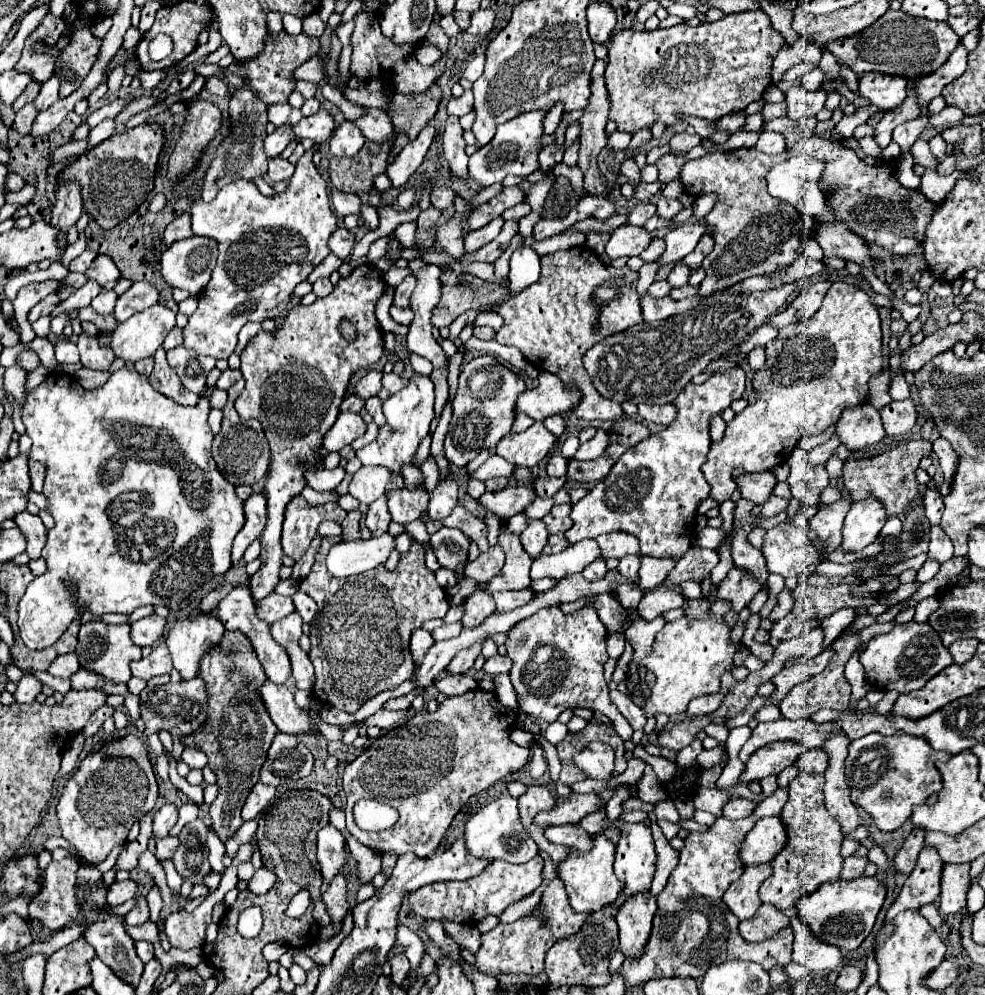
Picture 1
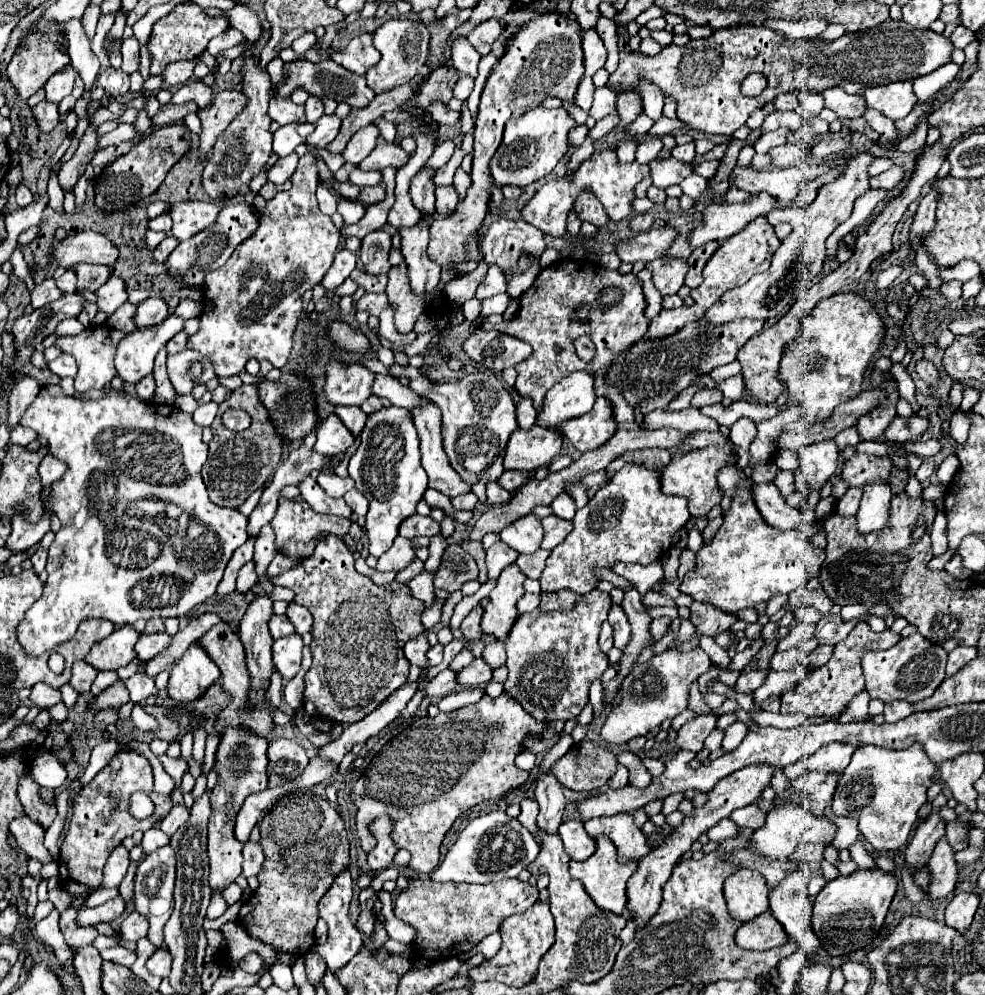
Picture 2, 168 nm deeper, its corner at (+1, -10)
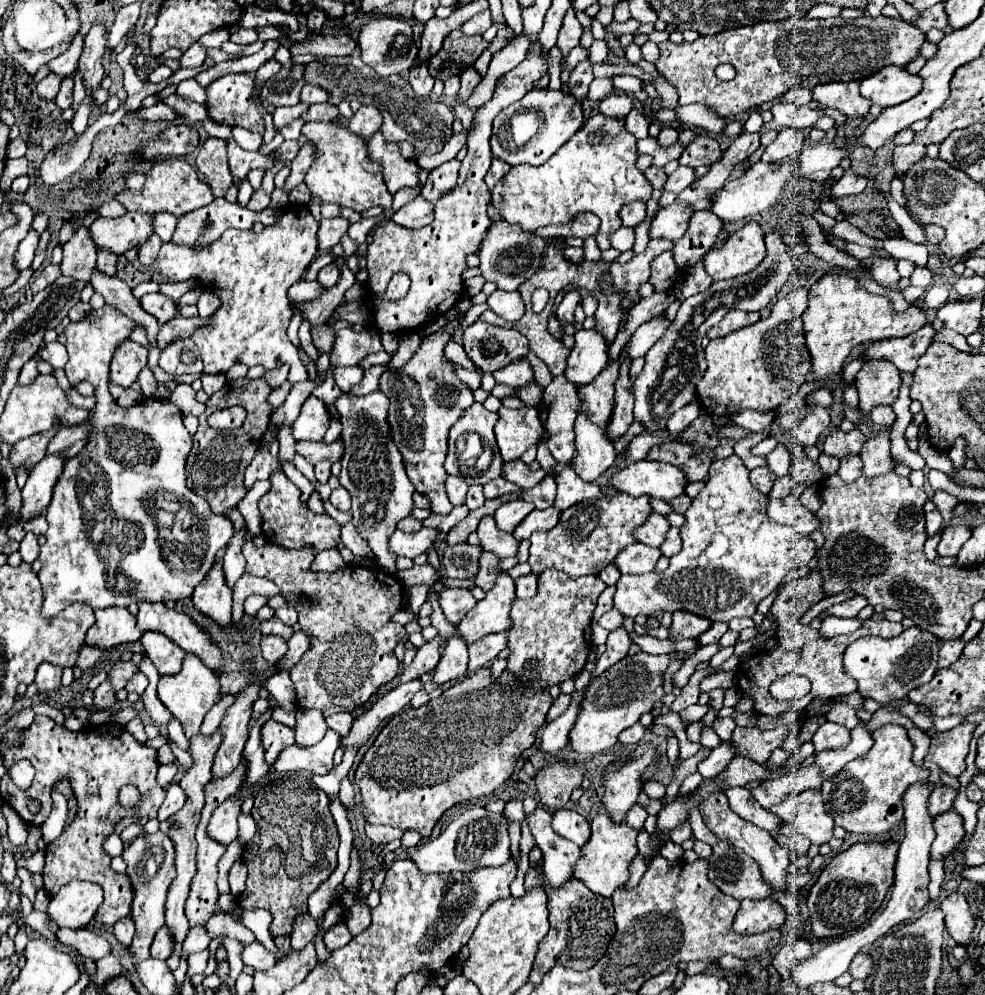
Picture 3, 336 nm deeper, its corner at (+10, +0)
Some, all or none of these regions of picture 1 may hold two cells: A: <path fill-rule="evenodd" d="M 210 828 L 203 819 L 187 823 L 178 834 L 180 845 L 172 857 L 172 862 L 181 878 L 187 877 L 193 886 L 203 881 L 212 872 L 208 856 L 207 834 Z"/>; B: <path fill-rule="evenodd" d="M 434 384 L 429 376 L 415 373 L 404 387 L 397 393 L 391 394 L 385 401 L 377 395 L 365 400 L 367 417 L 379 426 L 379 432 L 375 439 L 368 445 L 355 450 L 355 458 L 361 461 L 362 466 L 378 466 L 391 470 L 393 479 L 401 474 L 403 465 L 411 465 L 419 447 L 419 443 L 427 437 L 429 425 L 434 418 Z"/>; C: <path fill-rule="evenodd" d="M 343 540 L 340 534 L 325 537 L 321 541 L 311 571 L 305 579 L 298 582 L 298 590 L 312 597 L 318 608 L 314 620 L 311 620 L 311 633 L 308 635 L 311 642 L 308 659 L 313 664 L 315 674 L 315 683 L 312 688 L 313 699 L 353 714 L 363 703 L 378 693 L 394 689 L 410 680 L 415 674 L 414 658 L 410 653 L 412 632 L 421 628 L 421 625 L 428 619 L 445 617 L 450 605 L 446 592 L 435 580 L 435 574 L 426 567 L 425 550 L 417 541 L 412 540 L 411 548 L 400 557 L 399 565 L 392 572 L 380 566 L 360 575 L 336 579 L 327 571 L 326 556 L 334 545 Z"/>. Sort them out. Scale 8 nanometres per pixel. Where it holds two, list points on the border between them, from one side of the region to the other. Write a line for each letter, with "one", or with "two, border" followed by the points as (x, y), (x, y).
A: one
B: two, border (383, 403), (381, 409), (385, 423), (379, 426)
C: one

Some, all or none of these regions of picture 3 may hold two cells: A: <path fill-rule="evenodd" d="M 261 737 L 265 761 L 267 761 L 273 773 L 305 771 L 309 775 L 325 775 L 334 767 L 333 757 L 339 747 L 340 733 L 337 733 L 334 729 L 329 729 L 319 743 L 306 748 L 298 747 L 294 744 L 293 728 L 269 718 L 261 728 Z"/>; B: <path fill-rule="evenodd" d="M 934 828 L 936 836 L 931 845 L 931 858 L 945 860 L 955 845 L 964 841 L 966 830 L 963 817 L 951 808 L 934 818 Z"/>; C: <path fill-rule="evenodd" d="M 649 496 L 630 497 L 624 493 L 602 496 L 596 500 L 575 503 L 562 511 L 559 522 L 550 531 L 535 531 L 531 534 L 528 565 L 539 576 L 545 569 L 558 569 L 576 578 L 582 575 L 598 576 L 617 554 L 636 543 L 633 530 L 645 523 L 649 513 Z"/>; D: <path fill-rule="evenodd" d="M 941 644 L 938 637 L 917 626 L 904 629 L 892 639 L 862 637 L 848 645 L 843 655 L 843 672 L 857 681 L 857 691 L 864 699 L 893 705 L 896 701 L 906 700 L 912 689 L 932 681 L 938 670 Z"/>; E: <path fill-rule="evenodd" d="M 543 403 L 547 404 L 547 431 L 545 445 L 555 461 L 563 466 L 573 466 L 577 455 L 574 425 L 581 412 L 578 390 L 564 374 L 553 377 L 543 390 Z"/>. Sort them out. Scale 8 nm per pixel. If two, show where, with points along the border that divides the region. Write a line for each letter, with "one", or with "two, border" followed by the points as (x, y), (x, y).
A: two, border (294, 744), (285, 748), (274, 759), (271, 767)
B: one
C: one
D: one
E: one

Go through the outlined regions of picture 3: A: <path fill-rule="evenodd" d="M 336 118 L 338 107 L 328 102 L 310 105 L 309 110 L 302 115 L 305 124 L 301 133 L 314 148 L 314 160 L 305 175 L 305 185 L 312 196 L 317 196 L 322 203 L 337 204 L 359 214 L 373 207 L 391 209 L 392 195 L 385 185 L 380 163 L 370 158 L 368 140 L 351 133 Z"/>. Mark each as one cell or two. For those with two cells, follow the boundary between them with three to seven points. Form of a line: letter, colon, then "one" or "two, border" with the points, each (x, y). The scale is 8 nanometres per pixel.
A: two, border (335, 120), (308, 120), (305, 122)

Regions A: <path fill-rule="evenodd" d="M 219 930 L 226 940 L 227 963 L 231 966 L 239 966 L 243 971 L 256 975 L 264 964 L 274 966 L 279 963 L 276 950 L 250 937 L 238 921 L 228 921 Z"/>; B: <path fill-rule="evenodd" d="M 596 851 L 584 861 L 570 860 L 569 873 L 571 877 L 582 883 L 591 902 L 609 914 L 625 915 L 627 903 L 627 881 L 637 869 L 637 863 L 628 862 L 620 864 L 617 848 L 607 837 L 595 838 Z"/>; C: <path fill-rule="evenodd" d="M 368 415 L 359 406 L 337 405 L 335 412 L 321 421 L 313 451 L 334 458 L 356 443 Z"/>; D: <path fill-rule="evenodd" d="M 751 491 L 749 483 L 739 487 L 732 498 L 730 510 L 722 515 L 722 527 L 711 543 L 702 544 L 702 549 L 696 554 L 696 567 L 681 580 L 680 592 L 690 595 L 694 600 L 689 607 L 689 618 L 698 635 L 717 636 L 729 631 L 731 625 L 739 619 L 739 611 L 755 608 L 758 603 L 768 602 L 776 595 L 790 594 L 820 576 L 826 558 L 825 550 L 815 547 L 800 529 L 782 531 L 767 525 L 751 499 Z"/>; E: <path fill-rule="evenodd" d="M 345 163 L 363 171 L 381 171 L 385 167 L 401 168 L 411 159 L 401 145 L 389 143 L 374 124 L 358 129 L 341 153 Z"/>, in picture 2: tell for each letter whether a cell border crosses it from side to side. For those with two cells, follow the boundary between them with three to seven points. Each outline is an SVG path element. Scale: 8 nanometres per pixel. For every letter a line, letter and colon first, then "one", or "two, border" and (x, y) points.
A: two, border (264, 963), (255, 952), (251, 952), (238, 965)
B: one
C: two, border (335, 412), (334, 414), (356, 437)
D: two, border (694, 602), (696, 600), (709, 602), (714, 606), (736, 614)
E: two, border (380, 135), (375, 140), (373, 149), (358, 166)

